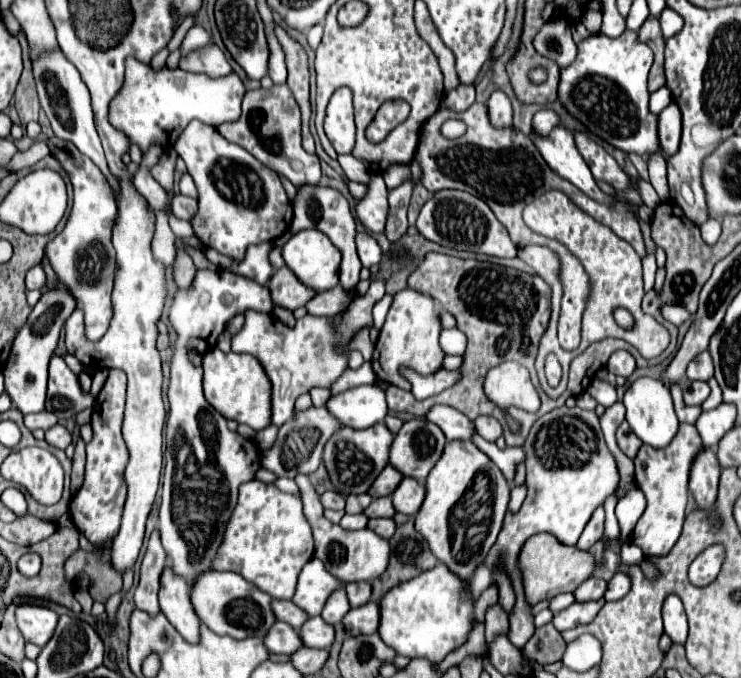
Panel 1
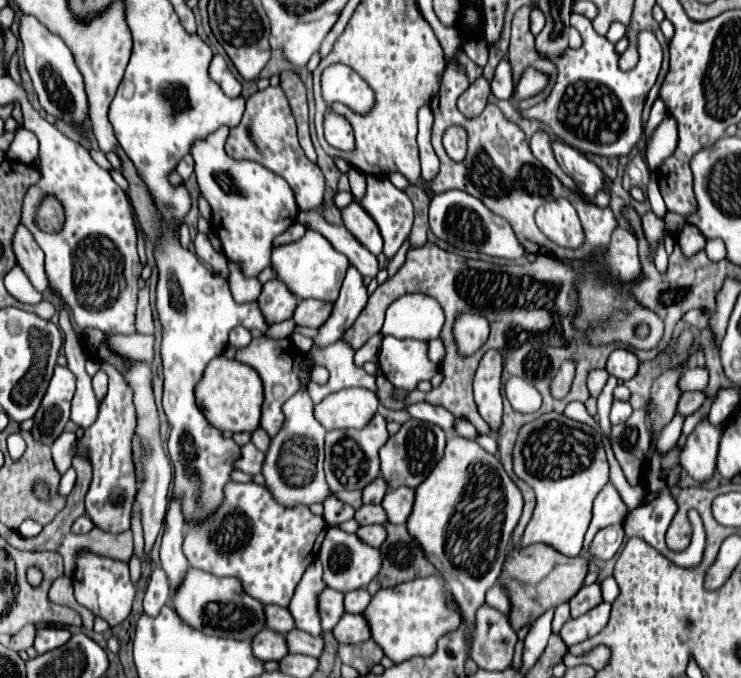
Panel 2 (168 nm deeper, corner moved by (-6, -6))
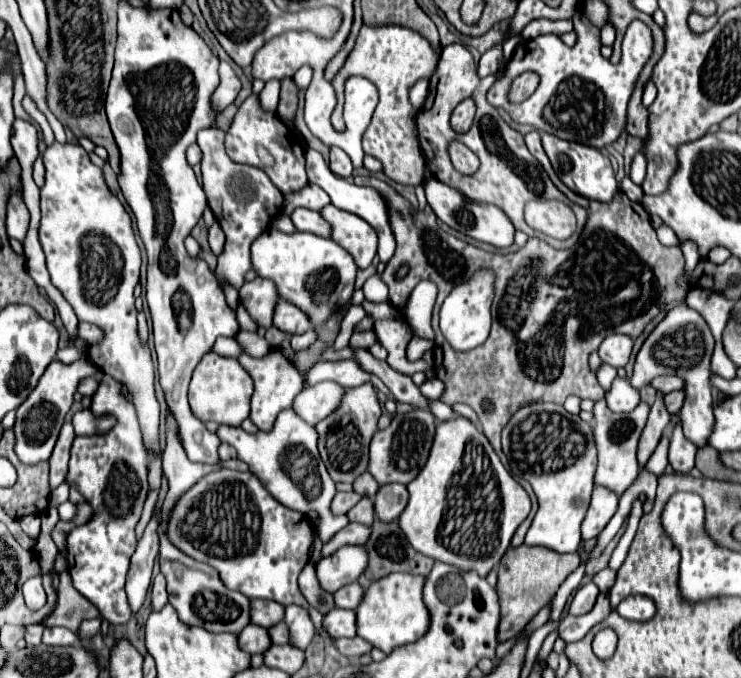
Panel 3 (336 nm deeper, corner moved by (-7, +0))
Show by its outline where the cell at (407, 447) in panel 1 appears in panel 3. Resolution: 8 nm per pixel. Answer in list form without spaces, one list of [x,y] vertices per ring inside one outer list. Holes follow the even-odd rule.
[[[421,408],[411,410],[407,414],[395,414],[385,430],[377,430],[369,448],[369,472],[379,482],[379,486],[391,482],[409,484],[421,472],[421,468],[429,458],[433,432],[435,432],[435,416],[429,410]]]

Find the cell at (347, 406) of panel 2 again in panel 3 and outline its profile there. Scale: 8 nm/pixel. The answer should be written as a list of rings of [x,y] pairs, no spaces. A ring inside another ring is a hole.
[[[335,382],[305,386],[293,400],[293,410],[301,420],[315,426],[319,420],[327,418],[341,404],[343,392],[345,390]]]

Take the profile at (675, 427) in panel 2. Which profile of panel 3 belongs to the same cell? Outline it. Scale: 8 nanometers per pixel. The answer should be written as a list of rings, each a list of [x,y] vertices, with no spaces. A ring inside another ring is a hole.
[[[665,434],[657,446],[657,450],[653,452],[653,456],[649,458],[649,462],[645,464],[645,470],[655,474],[655,476],[661,476],[661,472],[665,470],[667,466],[667,448],[669,448],[669,434]]]

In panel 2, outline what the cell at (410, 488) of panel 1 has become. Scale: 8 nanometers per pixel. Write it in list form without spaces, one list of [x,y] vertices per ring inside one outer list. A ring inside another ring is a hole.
[[[396,488],[396,490],[390,490],[384,500],[382,500],[382,506],[388,514],[388,522],[392,524],[406,524],[408,516],[412,514],[412,504],[414,504],[414,490],[412,488]]]

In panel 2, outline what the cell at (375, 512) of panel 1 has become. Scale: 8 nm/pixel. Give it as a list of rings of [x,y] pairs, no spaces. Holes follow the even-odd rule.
[[[372,504],[362,506],[360,510],[356,510],[354,518],[356,518],[356,522],[360,526],[366,526],[366,524],[386,524],[388,522],[388,516],[386,516],[384,508],[382,506],[372,506]]]

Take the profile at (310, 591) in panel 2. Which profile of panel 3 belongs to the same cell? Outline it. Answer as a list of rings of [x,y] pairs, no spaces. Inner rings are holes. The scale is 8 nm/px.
[[[295,604],[287,606],[283,622],[289,626],[289,644],[305,650],[309,646],[311,638],[315,636],[315,626],[313,626],[307,610],[303,610],[301,606],[295,606]]]

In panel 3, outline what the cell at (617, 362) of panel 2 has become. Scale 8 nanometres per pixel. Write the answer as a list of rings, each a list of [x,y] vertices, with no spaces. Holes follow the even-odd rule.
[[[609,334],[609,338],[605,338],[605,342],[601,342],[599,346],[599,356],[605,364],[611,364],[615,368],[625,366],[629,356],[631,356],[631,348],[633,348],[633,340],[625,334]]]

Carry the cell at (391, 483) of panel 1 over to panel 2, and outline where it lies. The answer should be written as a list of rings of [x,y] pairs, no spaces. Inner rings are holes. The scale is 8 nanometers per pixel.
[[[380,476],[380,478],[376,478],[372,484],[368,484],[368,486],[364,488],[362,500],[364,500],[364,504],[380,504],[382,498],[386,496],[386,492],[388,492],[388,484],[386,484],[386,480]]]

